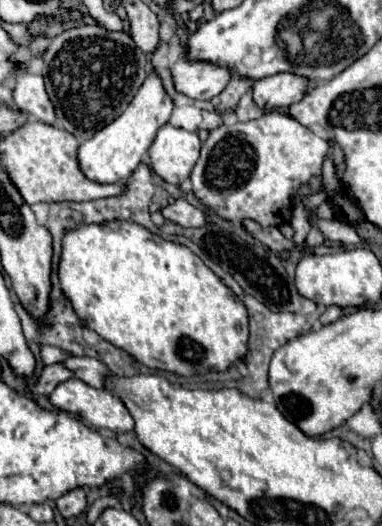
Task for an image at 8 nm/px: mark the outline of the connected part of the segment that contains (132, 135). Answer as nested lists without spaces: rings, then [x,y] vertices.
[[[150,72],[138,94],[134,96],[134,100],[124,110],[124,114],[118,116],[112,124],[108,124],[108,128],[102,128],[96,136],[86,140],[78,148],[78,162],[82,174],[98,184],[118,184],[126,180],[140,164],[146,150],[150,148],[158,128],[162,128],[168,122],[172,108],[174,106],[166,96],[160,78],[154,72]]]

